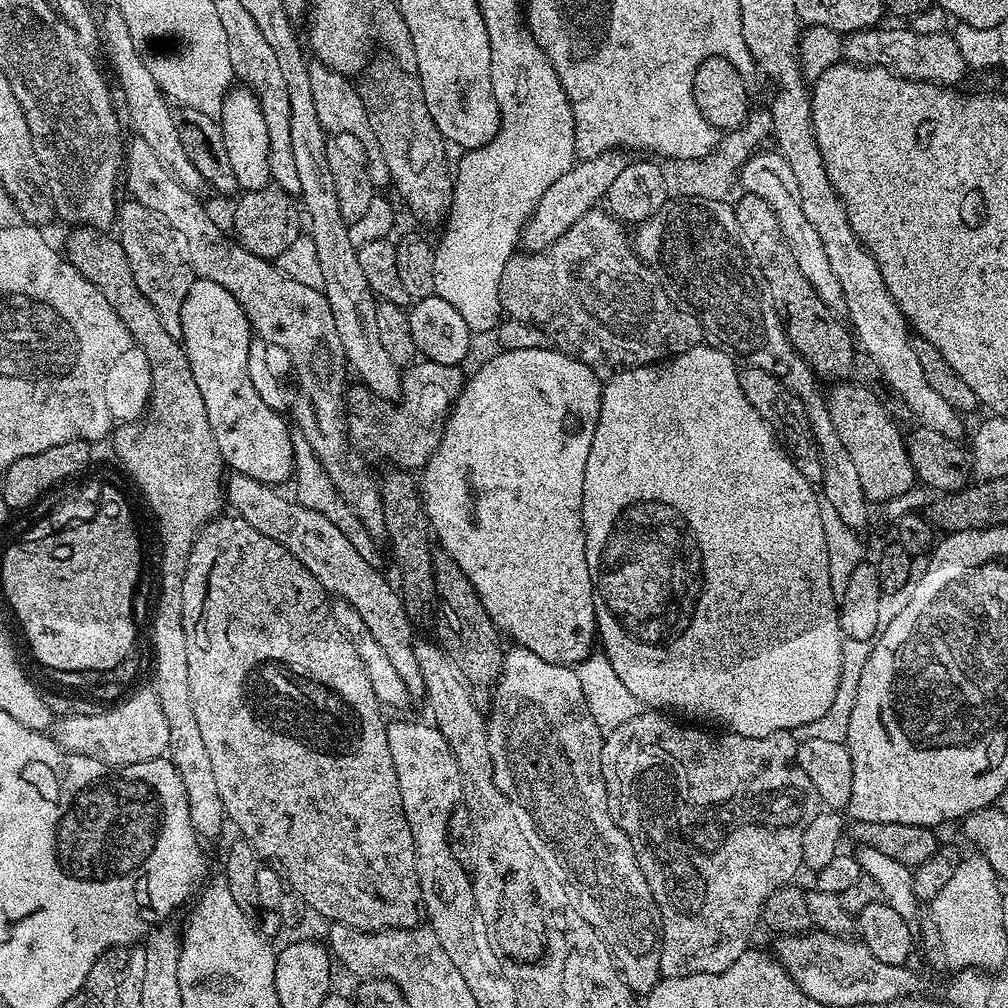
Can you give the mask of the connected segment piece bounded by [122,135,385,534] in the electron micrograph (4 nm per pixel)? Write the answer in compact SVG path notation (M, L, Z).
M137 135L131 137L132 141L127 141L126 155L122 160L122 180L128 183L127 195L131 199L142 202L142 206L146 206L146 210L150 210L160 219L167 222L173 230L175 230L181 240L184 242L184 249L188 251L188 261L192 263L193 273L201 280L209 280L210 282L218 282L218 286L222 286L222 290L230 290L230 294L234 294L234 302L238 302L238 306L242 306L242 310L246 314L248 323L252 326L252 331L261 340L265 340L273 349L281 348L282 351L288 355L288 360L292 363L292 368L296 371L296 384L300 387L300 396L304 401L296 408L296 416L300 419L300 428L304 431L302 437L303 443L309 444L314 450L314 454L318 458L318 462L322 462L322 470L326 470L326 474L330 474L330 482L334 482L334 486L346 498L346 502L350 507L356 509L356 517L359 518L366 526L366 530L373 534L380 534L385 531L383 522L383 504L380 497L380 485L373 478L370 473L364 468L356 468L356 460L358 456L355 451L350 450L349 445L346 443L346 383L344 384L344 372L346 373L346 361L344 359L344 351L342 350L342 341L338 338L338 330L334 326L334 314L330 314L330 302L324 297L324 293L318 289L311 289L309 286L304 286L302 282L296 282L294 278L288 277L282 269L278 268L273 261L264 260L261 256L250 254L250 250L246 250L241 246L240 241L233 238L227 231L223 232L222 229L216 225L216 220L207 212L206 209L200 205L201 197L195 192L186 191L177 180L172 179L172 175L164 169L162 162L158 162L158 154L154 154L154 150L150 150L150 146L146 146L146 142L142 142L142 138Z

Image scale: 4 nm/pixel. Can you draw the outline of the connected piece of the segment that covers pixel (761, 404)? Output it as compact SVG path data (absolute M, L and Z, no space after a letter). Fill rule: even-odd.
M740 368L738 386L742 386L742 394L746 394L750 406L754 406L754 410L758 410L758 414L762 414L762 418L772 427L777 442L784 447L794 466L798 466L798 474L802 474L806 482L819 486L822 482L822 458L818 454L802 402L798 402L798 398L790 394L790 390L786 390L786 386L782 386L774 374L766 374L766 370Z

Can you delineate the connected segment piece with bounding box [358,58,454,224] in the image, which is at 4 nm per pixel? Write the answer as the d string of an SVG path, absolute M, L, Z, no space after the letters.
M391 58L373 59L358 76L360 97L366 106L374 138L382 150L382 158L390 170L390 181L400 191L408 208L424 224L436 224L445 219L452 206L454 176L448 172L448 156L444 153L444 135L434 126L419 79L402 70Z

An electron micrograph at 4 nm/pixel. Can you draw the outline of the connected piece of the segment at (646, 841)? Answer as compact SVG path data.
M644 710L640 715L630 718L630 722L622 722L618 730L607 733L602 746L602 778L606 782L610 814L616 825L624 831L626 838L630 838L634 846L634 854L638 858L638 866L642 866L642 874L646 874L650 894L654 894L654 902L658 902L662 925L661 977L682 978L690 974L718 974L729 968L742 953L749 951L751 944L748 943L751 942L756 927L759 929L762 924L766 898L770 898L774 890L778 890L784 884L791 884L797 879L796 871L801 870L804 863L803 835L810 822L814 821L815 816L822 811L822 805L816 797L810 778L806 778L806 770L798 766L796 761L798 741L793 738L791 732L766 734L766 738L746 738L742 734L726 731L717 734L700 726L689 726L687 723L677 722L675 719L667 720L667 718L672 719L656 710Z

